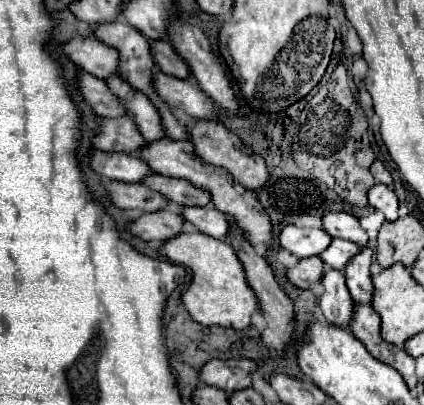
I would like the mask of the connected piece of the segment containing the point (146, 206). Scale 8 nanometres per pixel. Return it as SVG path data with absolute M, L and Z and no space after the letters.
M104 182L104 188L108 192L108 198L110 202L116 206L116 208L122 208L122 210L142 210L142 212L156 212L160 208L166 208L168 206L168 200L142 186L142 184L128 184L128 182Z

